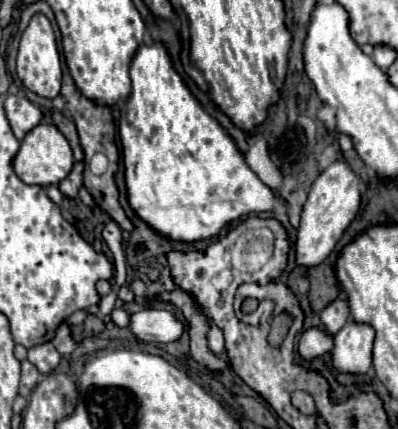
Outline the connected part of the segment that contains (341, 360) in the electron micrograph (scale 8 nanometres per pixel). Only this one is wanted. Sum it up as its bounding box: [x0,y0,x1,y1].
[330,321,374,375]

